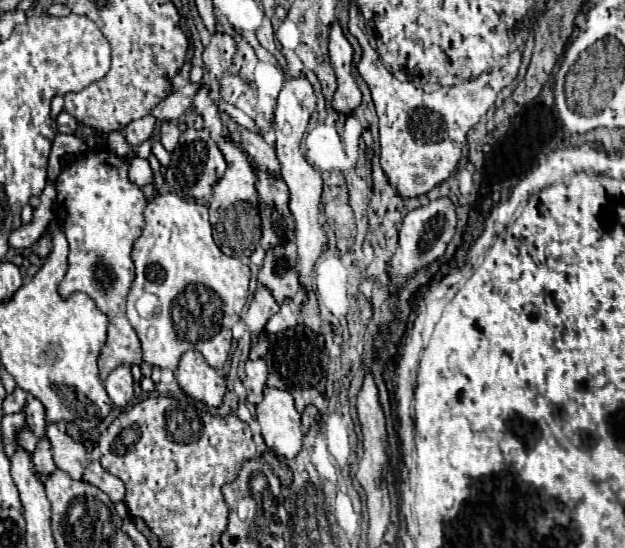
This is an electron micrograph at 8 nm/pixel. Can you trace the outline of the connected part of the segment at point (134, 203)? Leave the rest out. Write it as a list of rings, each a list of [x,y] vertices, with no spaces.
[[[97,151],[77,157],[71,167],[63,169],[55,181],[57,187],[57,219],[69,241],[69,265],[65,279],[59,285],[59,295],[67,299],[79,291],[89,295],[101,313],[109,317],[107,341],[99,355],[101,379],[117,365],[139,365],[141,345],[135,329],[125,317],[125,299],[135,279],[131,245],[143,231],[143,211],[147,199],[139,187],[127,179],[129,161],[111,151]]]

